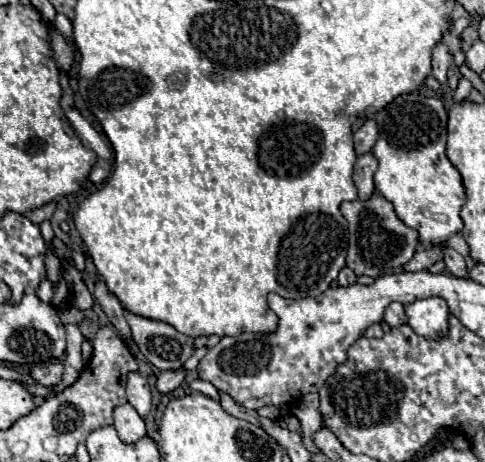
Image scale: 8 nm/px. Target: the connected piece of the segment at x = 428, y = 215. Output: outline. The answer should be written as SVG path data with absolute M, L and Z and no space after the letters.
M420 92L402 94L394 102L390 102L386 108L382 108L374 116L374 120L378 124L378 140L372 148L372 154L378 160L378 170L374 172L376 192L382 194L388 202L394 204L396 214L400 216L400 220L404 224L418 230L420 242L430 242L430 244L446 242L452 234L462 230L460 208L462 208L466 198L464 198L462 178L460 178L458 170L446 158L446 120L448 120L448 112L446 112L442 100L422 96Z

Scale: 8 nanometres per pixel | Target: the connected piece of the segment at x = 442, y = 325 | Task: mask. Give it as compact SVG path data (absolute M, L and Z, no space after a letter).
M422 298L406 306L408 326L424 338L440 338L448 332L448 306L444 298Z

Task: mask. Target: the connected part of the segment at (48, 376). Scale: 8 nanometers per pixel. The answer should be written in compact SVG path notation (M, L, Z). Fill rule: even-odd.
M48 362L44 366L38 366L30 372L38 384L44 386L56 386L62 380L64 374L64 364L62 362Z

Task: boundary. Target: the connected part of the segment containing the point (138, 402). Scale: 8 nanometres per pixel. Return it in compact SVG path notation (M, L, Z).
M138 372L128 374L128 384L126 384L126 400L136 408L136 412L144 418L150 412L150 386L146 376Z

